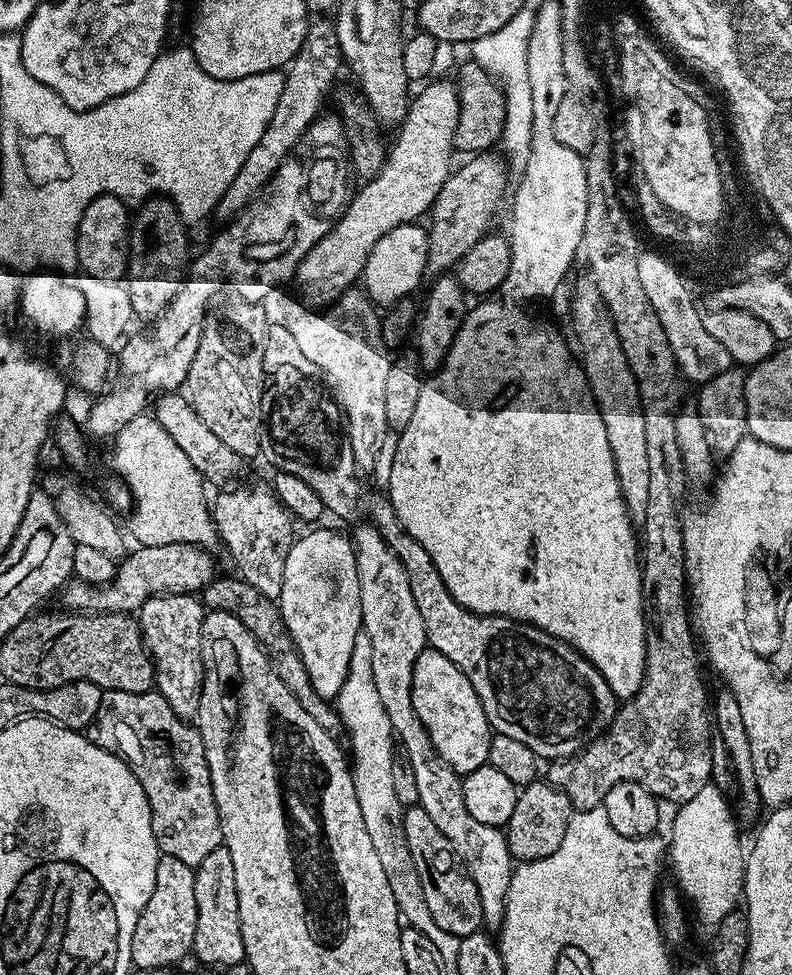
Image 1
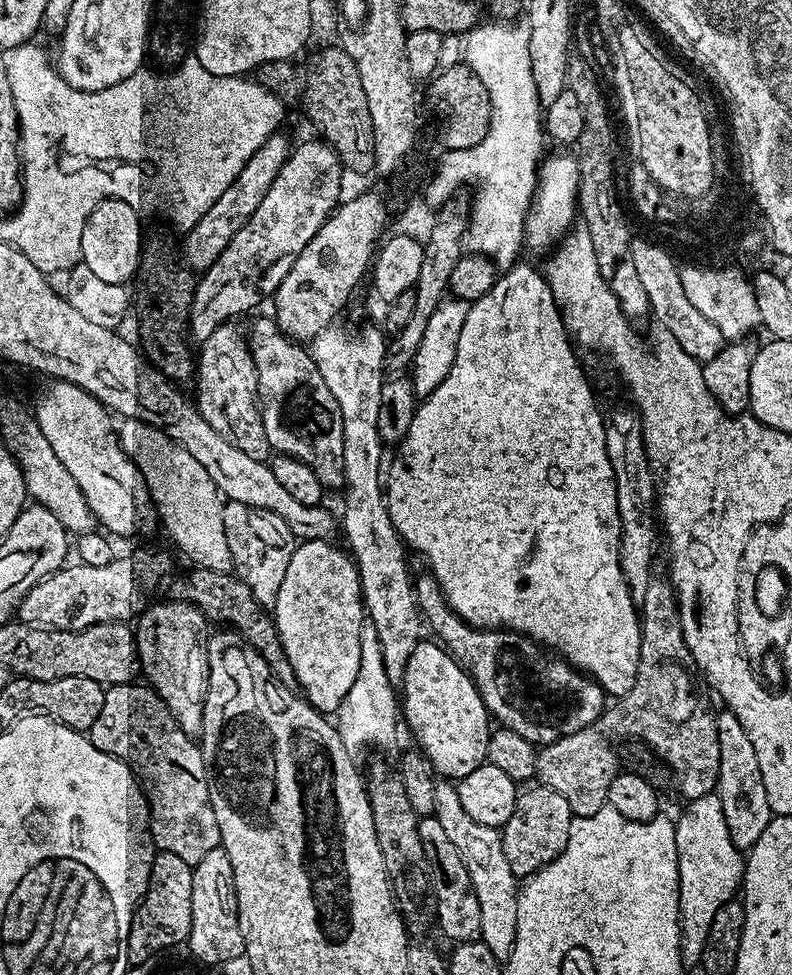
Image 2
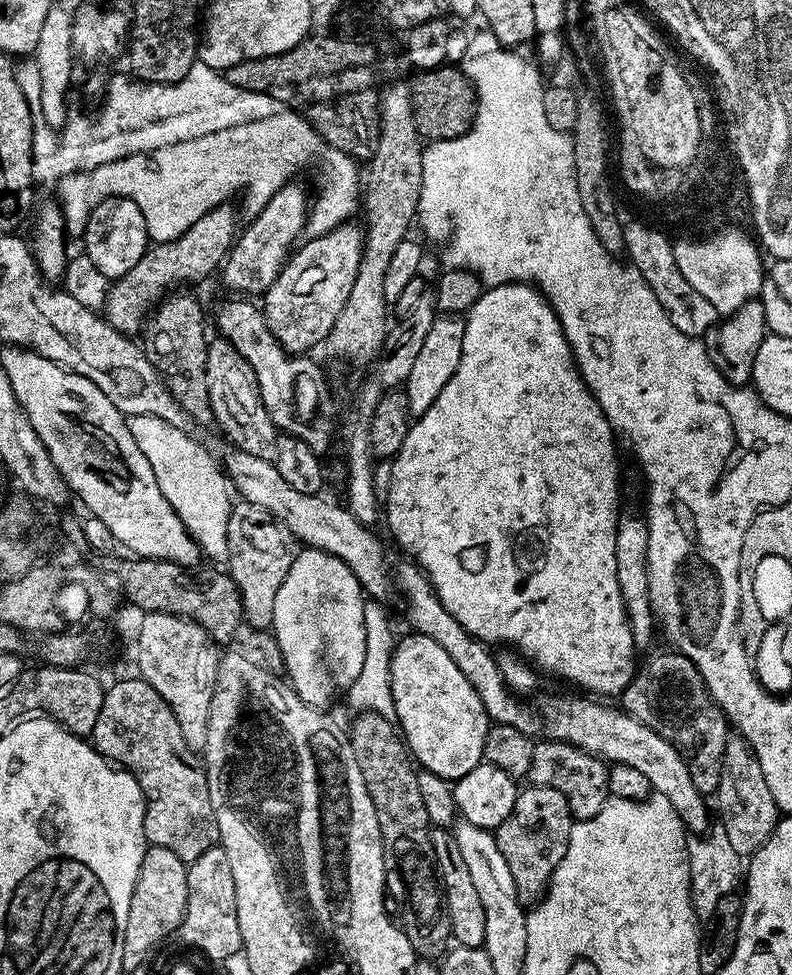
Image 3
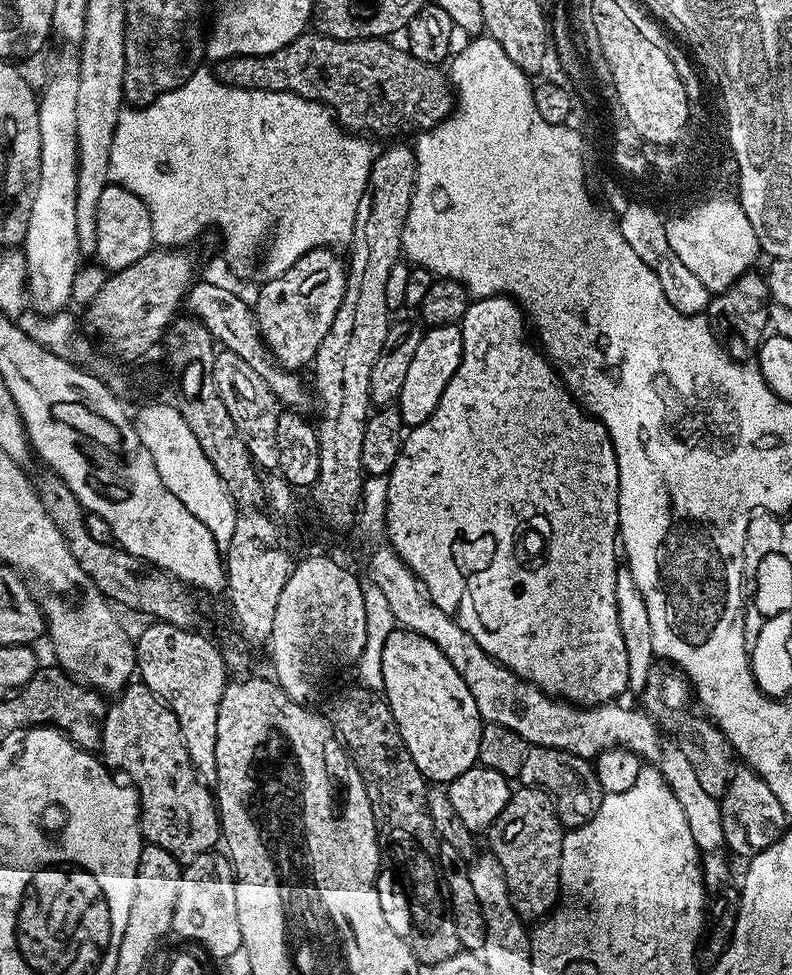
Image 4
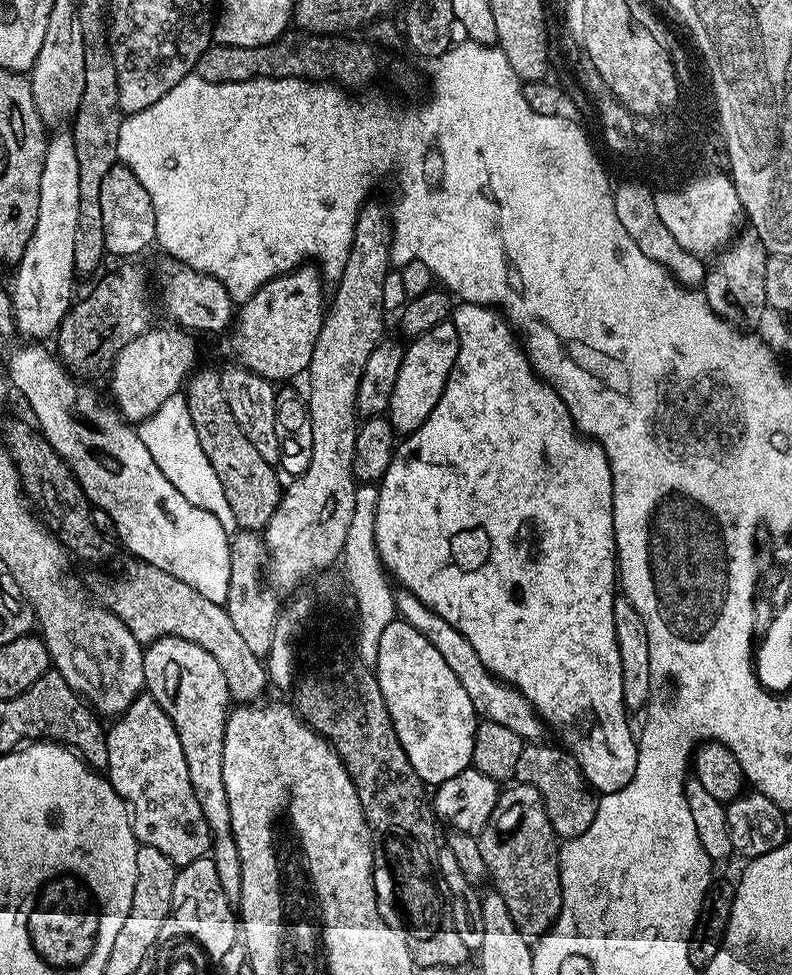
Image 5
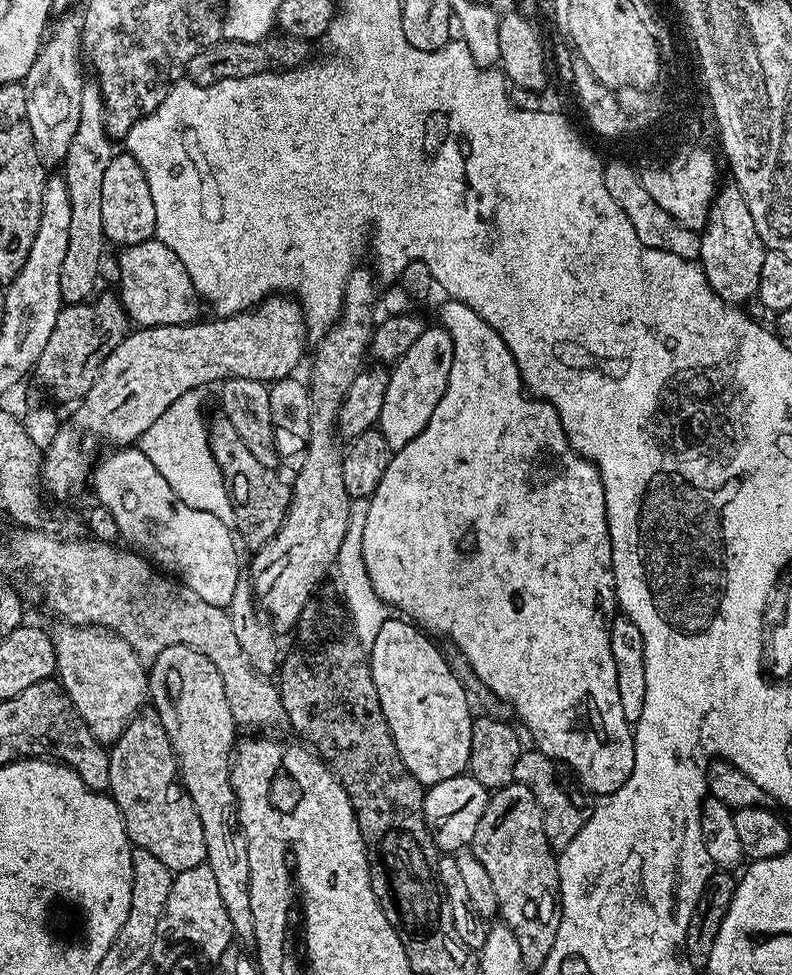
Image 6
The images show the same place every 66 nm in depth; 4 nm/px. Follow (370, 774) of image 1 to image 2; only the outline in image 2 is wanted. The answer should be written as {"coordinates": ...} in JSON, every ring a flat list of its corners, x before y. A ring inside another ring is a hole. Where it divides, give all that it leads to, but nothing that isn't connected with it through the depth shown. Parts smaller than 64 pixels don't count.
{"coordinates":[[371,622,361,626,361,666,354,686,350,686,350,694,342,702,342,706,334,713,334,727,342,738,342,746,346,746,346,754,360,762,368,752,371,744,376,744,387,732,392,732,398,724,398,692,386,678,386,666,382,662,382,646,378,642,378,634]]}

